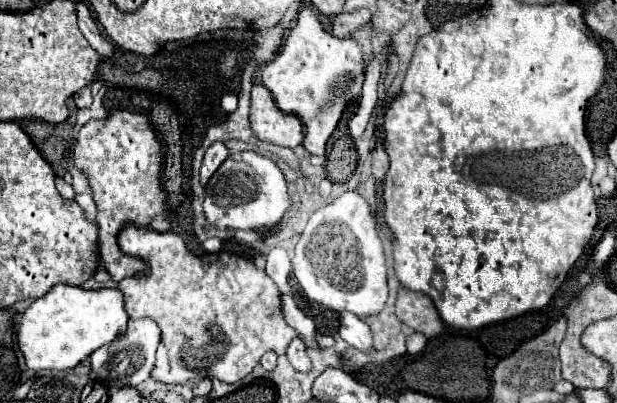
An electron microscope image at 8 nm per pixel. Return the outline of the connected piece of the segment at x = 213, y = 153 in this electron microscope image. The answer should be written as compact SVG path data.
M213 143L207 151L205 151L205 157L203 157L203 165L201 165L201 171L199 171L199 181L201 185L205 187L209 177L217 171L217 167L227 159L229 151L223 143Z

